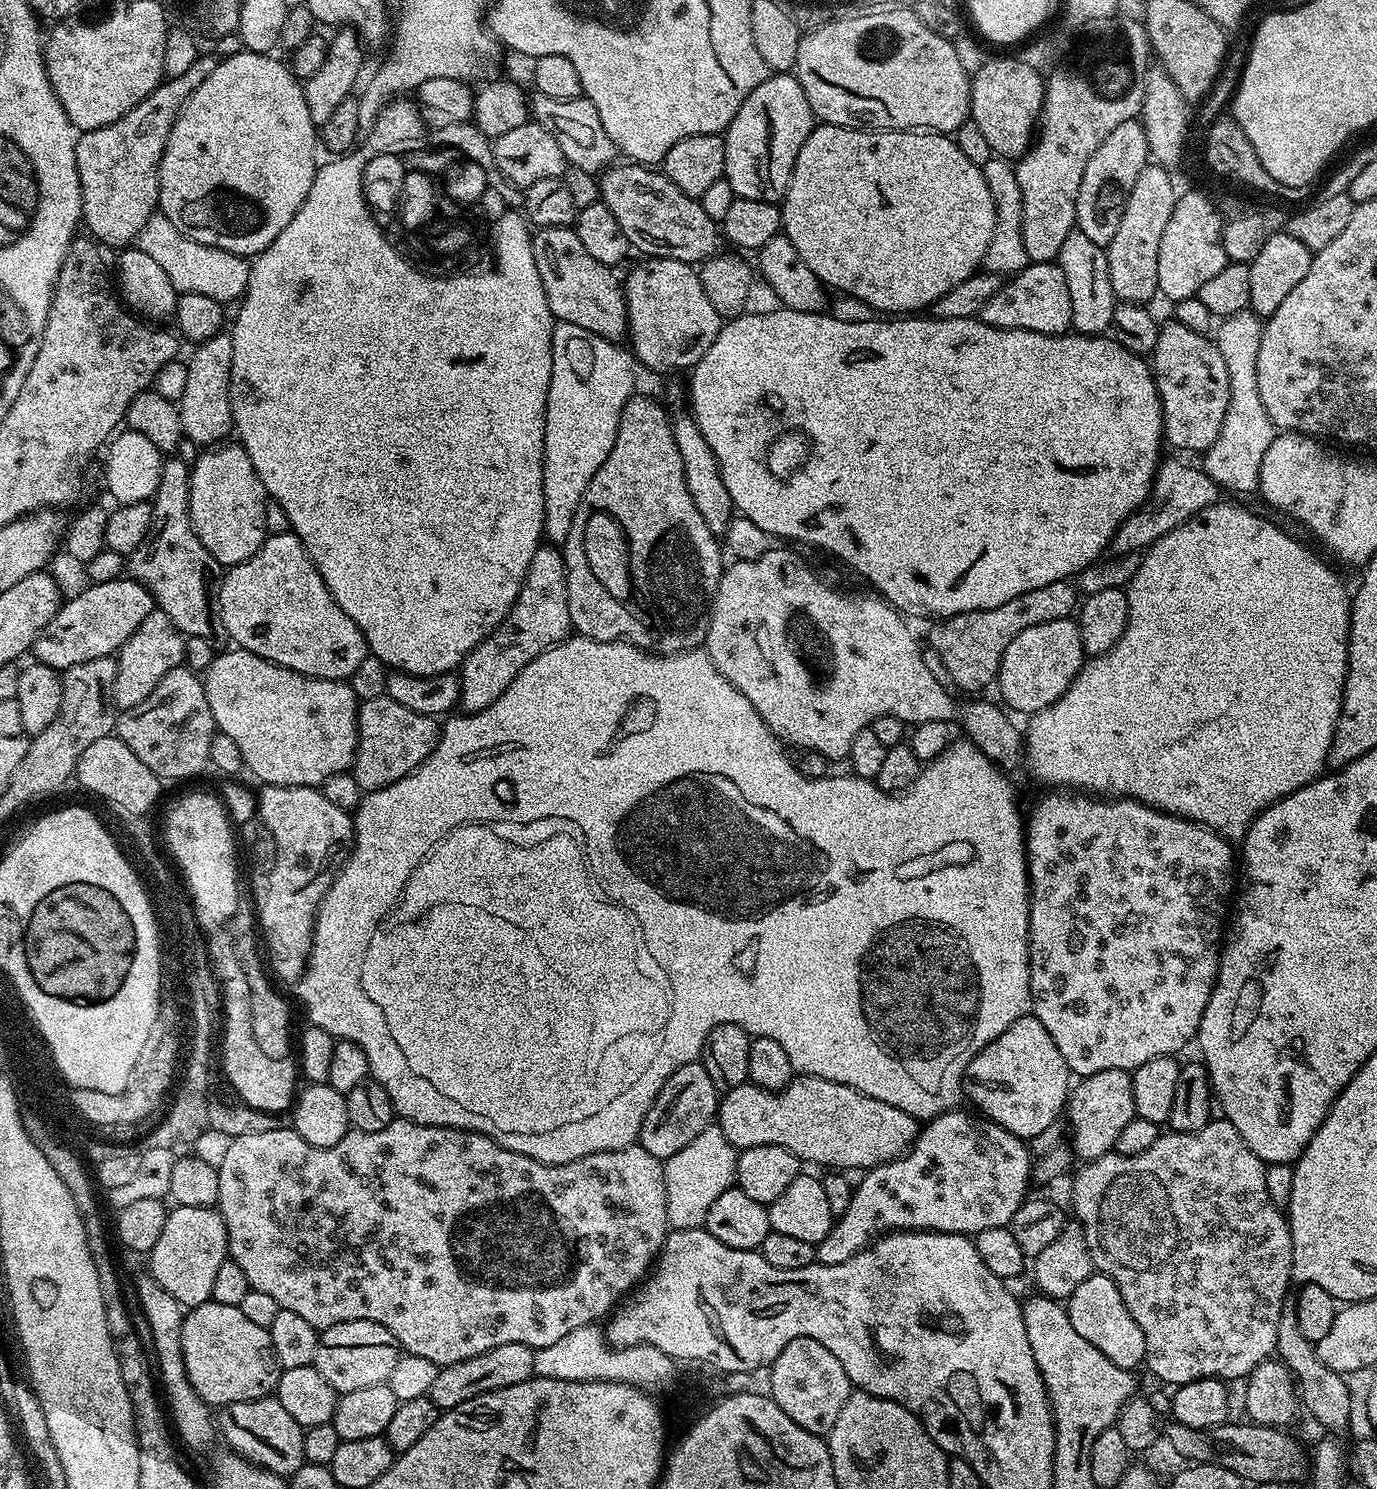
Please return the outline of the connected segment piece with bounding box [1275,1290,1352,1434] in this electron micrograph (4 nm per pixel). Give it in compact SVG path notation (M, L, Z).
M1288 1291L1282 1302L1282 1310L1278 1318L1276 1337L1276 1356L1281 1363L1287 1365L1293 1379L1298 1383L1298 1398L1301 1407L1312 1414L1313 1418L1330 1434L1344 1431L1352 1418L1352 1398L1345 1377L1317 1358L1313 1341L1308 1340L1299 1329L1297 1318L1297 1296L1295 1291Z

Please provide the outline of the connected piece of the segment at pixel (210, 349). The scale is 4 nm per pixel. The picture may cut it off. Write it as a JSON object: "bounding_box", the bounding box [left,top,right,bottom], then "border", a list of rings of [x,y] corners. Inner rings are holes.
{"bounding_box":[178,334,234,446],"border":[[[221,334],[203,340],[191,349],[192,357],[187,357],[188,373],[186,390],[178,402],[182,430],[189,441],[200,446],[216,446],[233,435],[232,423],[232,363],[234,362],[234,342],[231,335]]]}

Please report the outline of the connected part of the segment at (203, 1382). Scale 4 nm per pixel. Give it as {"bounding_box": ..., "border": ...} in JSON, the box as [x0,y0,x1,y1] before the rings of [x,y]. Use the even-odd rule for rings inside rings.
{"bounding_box":[182,1300,282,1406],"border":[[[213,1300],[187,1309],[182,1325],[182,1354],[190,1386],[210,1406],[271,1396],[282,1371],[268,1329],[249,1322],[240,1307],[222,1306]]]}

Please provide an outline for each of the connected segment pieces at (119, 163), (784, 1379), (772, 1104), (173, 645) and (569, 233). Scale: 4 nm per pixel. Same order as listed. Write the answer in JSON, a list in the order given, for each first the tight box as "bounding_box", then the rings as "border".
[{"bounding_box":[76,55,217,249],"border":[[[197,55],[196,61],[183,74],[167,77],[145,100],[138,102],[134,110],[118,118],[118,122],[79,133],[76,165],[82,186],[82,224],[105,249],[128,248],[158,210],[160,159],[166,150],[170,130],[194,90],[214,74],[217,63],[215,55]]]},{"bounding_box":[767,1338,853,1438],"border":[[[794,1338],[794,1342],[786,1342],[782,1346],[782,1354],[774,1358],[767,1369],[767,1391],[772,1401],[802,1430],[824,1438],[831,1432],[834,1422],[838,1422],[838,1414],[842,1414],[842,1406],[852,1397],[853,1387],[846,1370],[842,1370],[842,1362],[822,1346],[822,1342],[814,1342],[814,1338]]]},{"bounding_box":[718,1075,918,1170],"border":[[[797,1075],[778,1092],[760,1088],[751,1082],[727,1089],[718,1100],[718,1125],[722,1134],[737,1150],[750,1146],[782,1146],[790,1150],[800,1161],[808,1163],[809,1160],[812,1164],[825,1164],[828,1170],[877,1168],[879,1164],[903,1156],[918,1135],[917,1117],[898,1110],[898,1106],[886,1106],[886,1102],[878,1102],[878,1098],[870,1098],[856,1088],[842,1086],[826,1078],[801,1075]]]},{"bounding_box":[110,610,185,709],"border":[[[159,610],[146,614],[142,626],[130,634],[115,657],[116,677],[110,685],[110,696],[116,699],[117,709],[133,708],[138,706],[150,695],[150,690],[170,674],[170,670],[181,667],[185,663],[185,635],[180,632],[174,622],[170,622],[168,615]]]},{"bounding_box":[532,227,628,342],"border":[[[575,227],[541,228],[533,235],[532,249],[534,262],[538,262],[538,274],[542,274],[542,286],[546,290],[546,302],[550,302],[553,317],[561,324],[582,326],[582,330],[590,330],[590,334],[598,334],[613,342],[620,342],[628,334],[628,307],[624,297],[624,286],[621,277],[615,276],[613,269],[607,264],[598,262],[598,258],[590,258],[586,246],[582,246],[582,238],[578,238]]]}]

